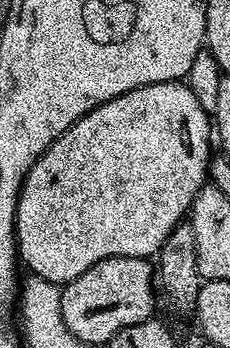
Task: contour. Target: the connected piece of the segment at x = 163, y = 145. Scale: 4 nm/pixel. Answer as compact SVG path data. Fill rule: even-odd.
M183 81L159 82L158 84L146 84L142 88L134 88L106 104L96 106L89 114L79 118L76 123L41 156L30 168L30 172L24 177L24 183L18 196L18 208L16 209L16 249L21 263L24 262L33 270L37 279L53 284L63 284L82 276L86 268L98 264L107 258L146 258L151 259L159 255L162 240L170 236L170 232L180 222L185 221L186 215L192 209L194 196L205 186L208 178L208 163L213 153L214 127L210 121L210 114L198 104L194 92Z

